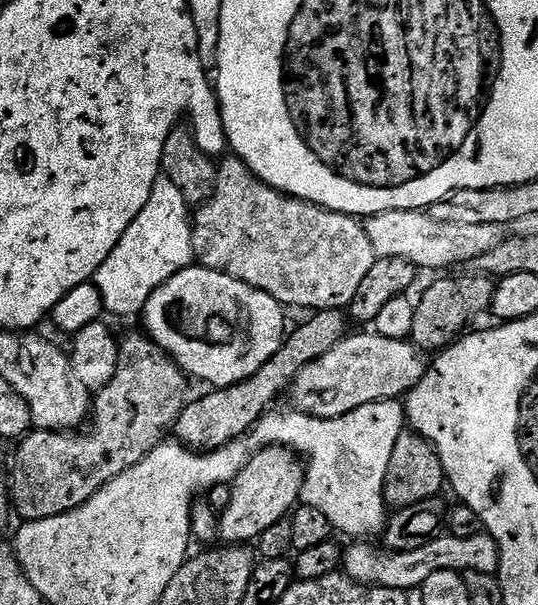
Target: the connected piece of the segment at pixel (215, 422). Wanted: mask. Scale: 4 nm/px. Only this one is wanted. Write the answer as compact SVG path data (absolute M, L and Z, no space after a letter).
M321 310L310 315L308 322L303 322L295 331L288 333L284 337L281 348L277 348L277 352L273 352L273 356L265 364L261 364L261 368L253 376L249 376L245 380L241 380L232 386L220 386L212 389L211 394L207 394L204 398L188 401L184 406L181 416L175 421L173 434L182 445L189 450L196 452L206 452L209 450L219 450L222 446L227 446L231 442L236 442L238 438L244 437L250 431L251 427L268 413L276 405L275 402L279 397L286 395L291 389L291 383L295 381L301 368L305 364L309 364L313 360L320 358L329 352L329 348L333 348L333 344L337 344L349 333L349 318L344 311L341 310Z

